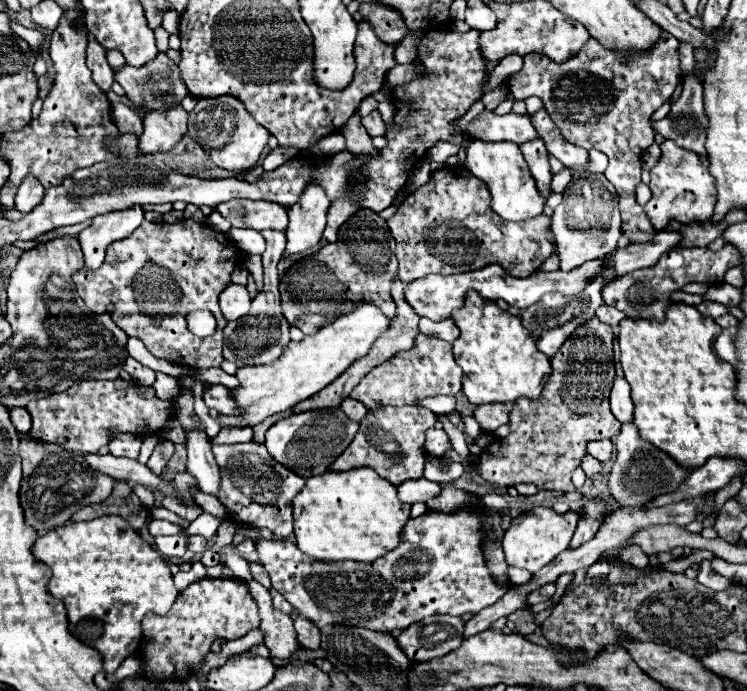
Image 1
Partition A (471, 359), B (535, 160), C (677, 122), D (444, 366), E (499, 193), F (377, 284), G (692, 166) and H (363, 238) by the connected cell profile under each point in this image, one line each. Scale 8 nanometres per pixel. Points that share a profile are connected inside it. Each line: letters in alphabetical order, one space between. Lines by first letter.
A
B
C
D
E
F H
G

